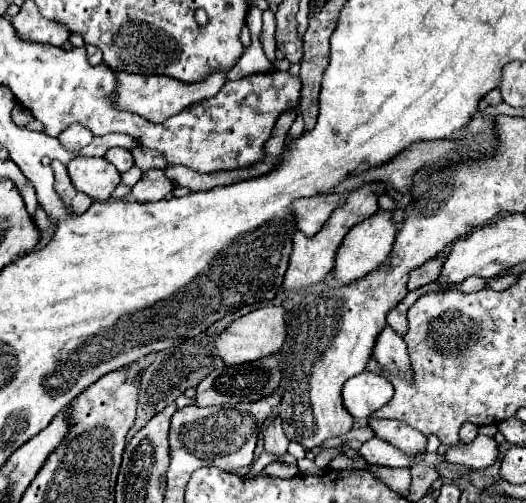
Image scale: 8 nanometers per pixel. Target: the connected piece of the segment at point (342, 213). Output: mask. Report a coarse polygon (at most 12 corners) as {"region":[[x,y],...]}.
{"region":[[382,182],[346,194],[322,230],[292,238],[286,290],[318,284],[352,226],[378,212]]}

